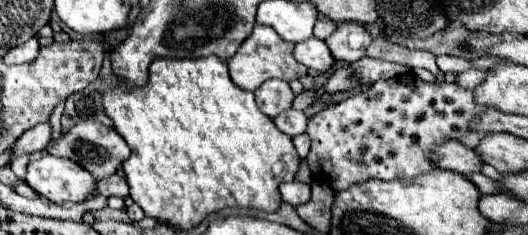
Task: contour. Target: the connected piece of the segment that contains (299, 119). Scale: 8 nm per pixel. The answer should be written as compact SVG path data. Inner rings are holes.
M290 108L290 110L282 112L282 114L278 114L278 116L274 118L274 124L278 126L278 130L282 130L282 132L288 134L290 138L294 138L294 136L306 132L306 128L308 128L308 118L306 118L306 114L304 114L302 110Z

